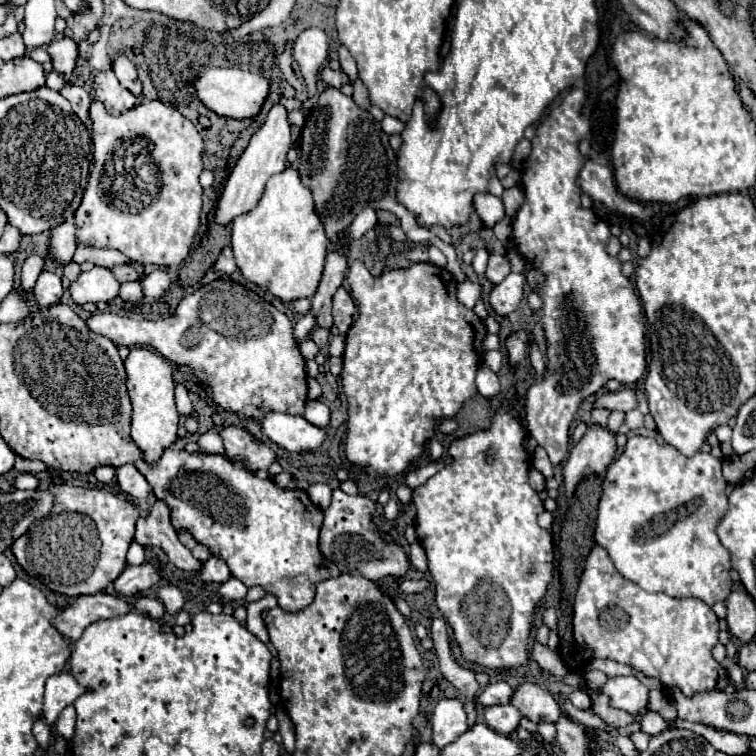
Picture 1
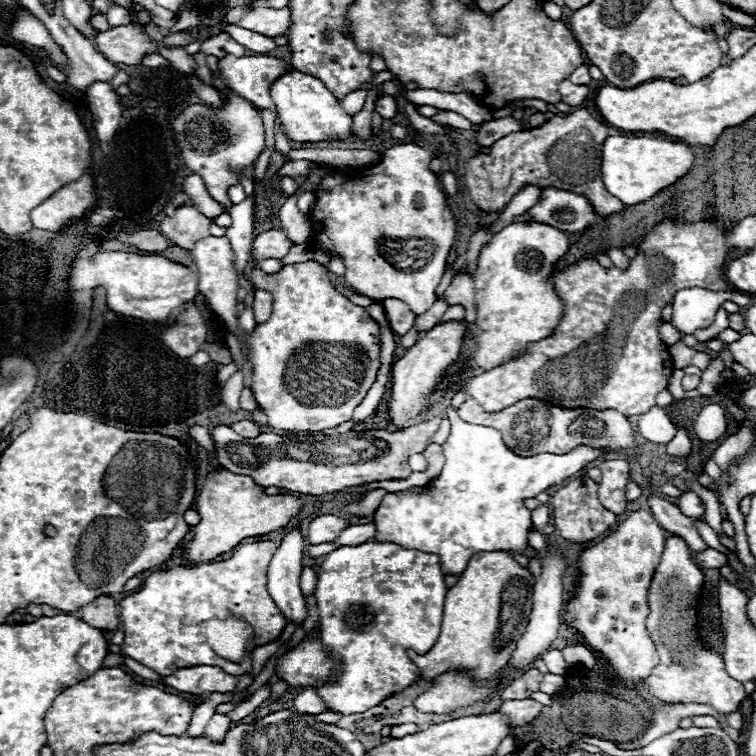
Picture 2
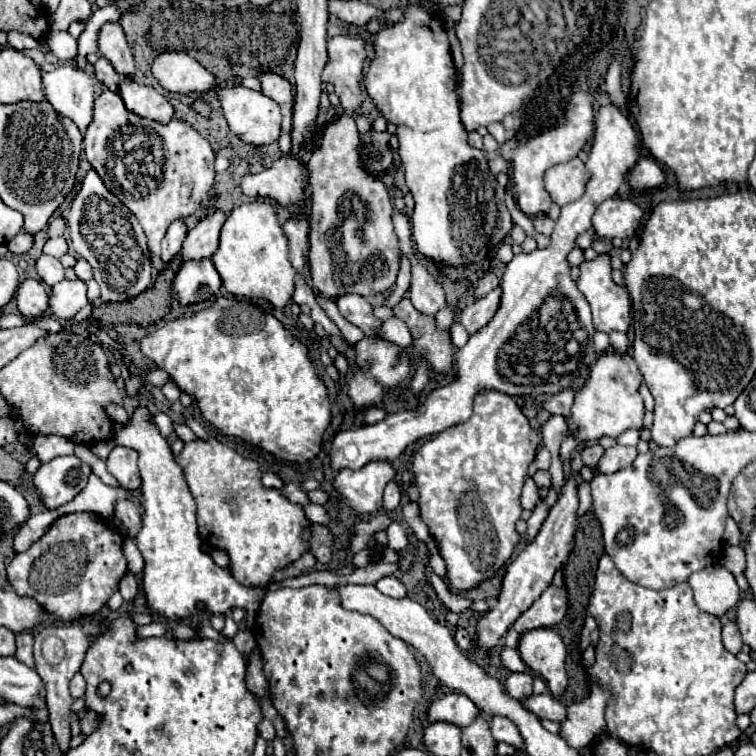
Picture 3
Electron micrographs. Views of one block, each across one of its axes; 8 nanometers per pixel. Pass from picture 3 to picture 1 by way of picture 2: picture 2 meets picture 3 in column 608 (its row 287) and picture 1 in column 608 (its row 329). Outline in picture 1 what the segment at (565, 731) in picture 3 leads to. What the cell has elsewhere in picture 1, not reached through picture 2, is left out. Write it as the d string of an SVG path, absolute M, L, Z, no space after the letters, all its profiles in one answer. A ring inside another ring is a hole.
M634 676L608 678L600 692L610 698L612 708L642 716L648 712L648 688Z

